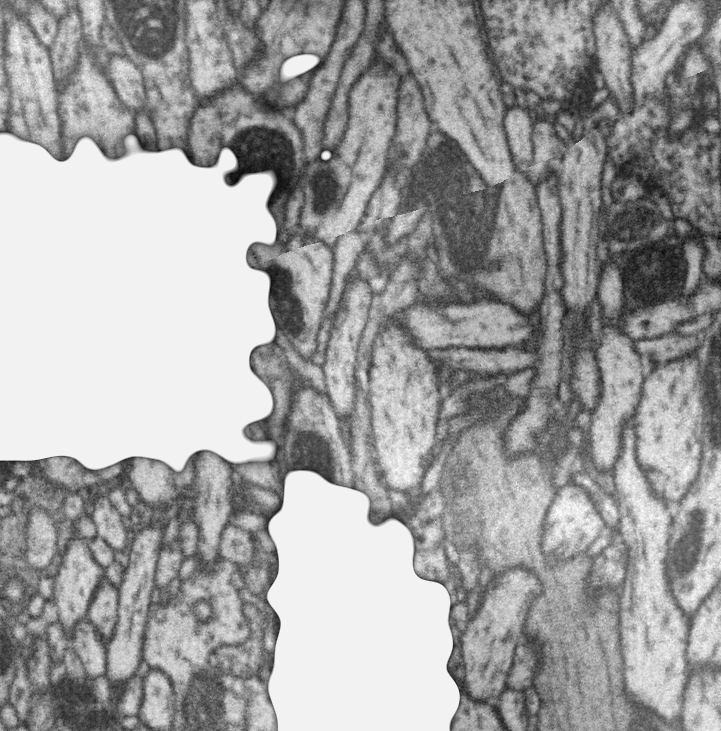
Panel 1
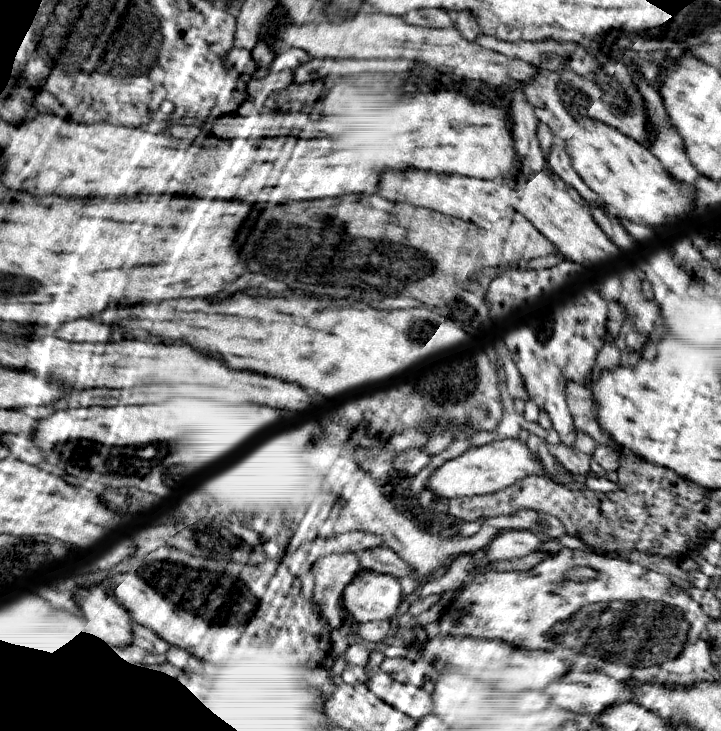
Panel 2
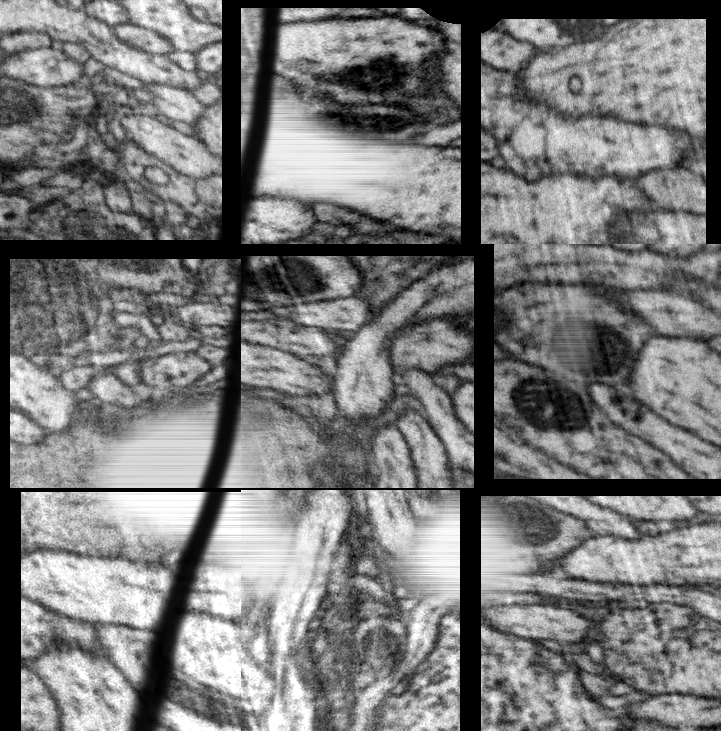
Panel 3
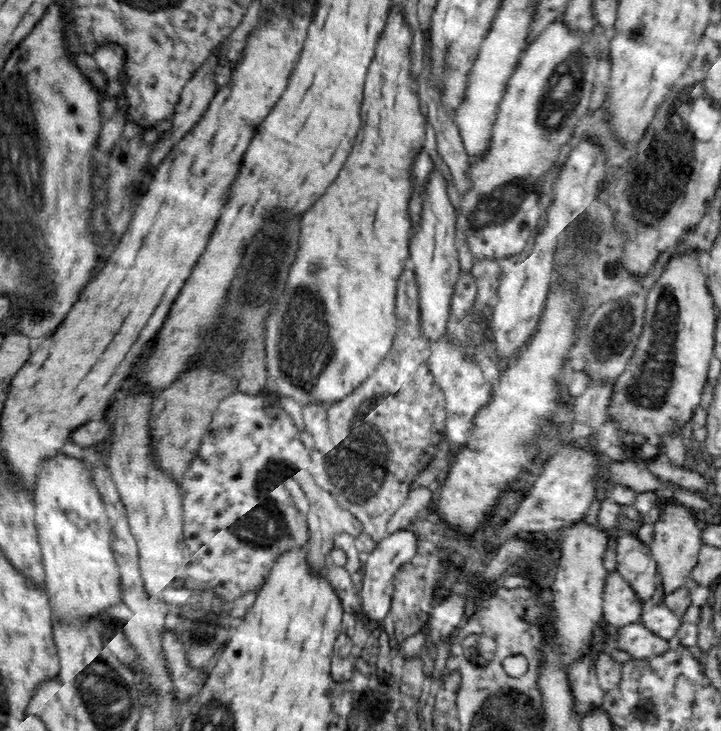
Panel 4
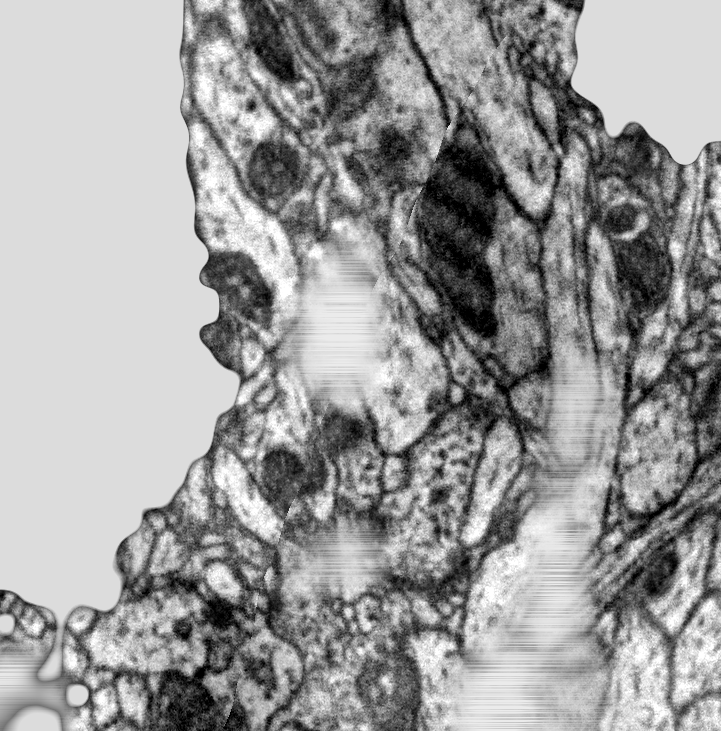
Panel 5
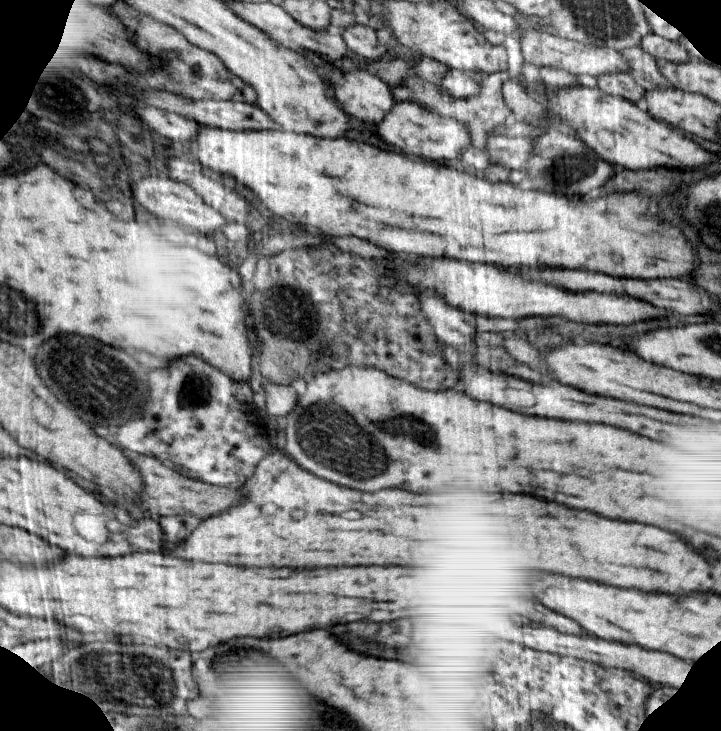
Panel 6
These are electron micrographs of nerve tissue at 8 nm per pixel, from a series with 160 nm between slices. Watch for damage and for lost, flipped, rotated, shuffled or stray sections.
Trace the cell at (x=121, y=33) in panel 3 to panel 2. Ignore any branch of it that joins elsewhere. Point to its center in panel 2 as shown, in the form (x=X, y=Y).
(x=407, y=698)

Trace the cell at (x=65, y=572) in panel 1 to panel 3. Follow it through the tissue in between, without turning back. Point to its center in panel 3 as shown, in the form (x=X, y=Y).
(x=162, y=14)

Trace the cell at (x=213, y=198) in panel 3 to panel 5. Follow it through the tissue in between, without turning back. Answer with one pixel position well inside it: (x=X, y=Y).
(x=221, y=576)

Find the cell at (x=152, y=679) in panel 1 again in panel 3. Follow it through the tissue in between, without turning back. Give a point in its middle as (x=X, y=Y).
(x=48, y=66)

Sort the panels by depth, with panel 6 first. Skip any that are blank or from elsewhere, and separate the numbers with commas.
6, 4, 2, 5, 1, 3

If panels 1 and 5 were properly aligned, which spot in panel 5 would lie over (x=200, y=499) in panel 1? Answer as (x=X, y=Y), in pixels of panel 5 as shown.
(x=178, y=519)

